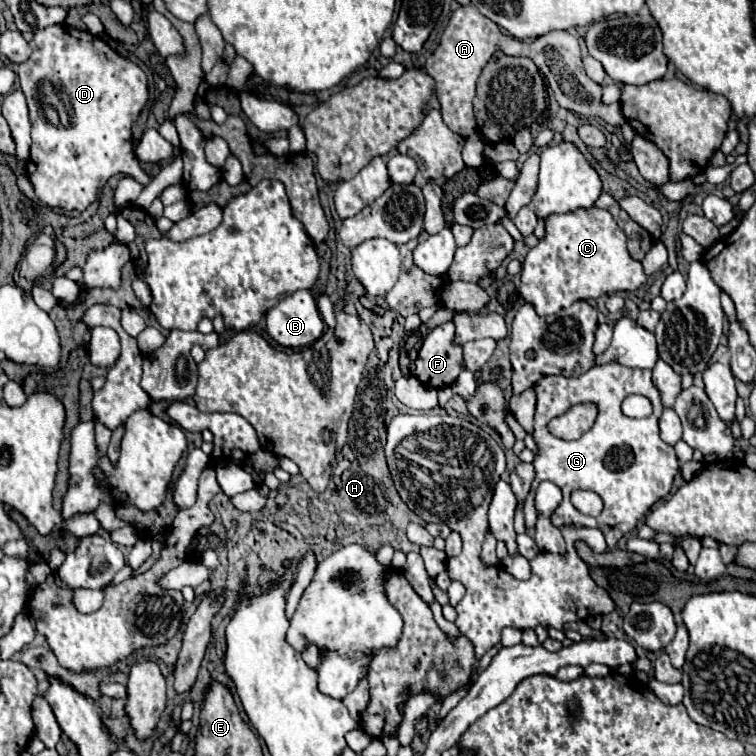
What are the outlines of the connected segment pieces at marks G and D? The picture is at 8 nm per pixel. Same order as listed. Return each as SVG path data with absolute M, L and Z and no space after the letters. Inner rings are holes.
M617 363L595 365L587 373L579 377L563 377L563 375L543 375L533 385L537 407L535 407L535 441L539 445L539 455L535 457L537 477L531 485L531 491L525 499L525 527L533 529L537 523L535 509L535 491L541 481L551 481L563 489L563 501L553 511L551 523L561 527L567 523L579 527L597 527L603 531L609 549L617 545L621 535L627 535L635 529L637 521L651 509L653 503L669 495L671 483L679 471L679 461L675 457L675 449L667 445L659 437L659 417L661 417L661 401L657 397L657 389L653 389L651 371L647 369L631 369ZM639 393L649 397L653 403L653 413L647 419L629 419L621 411L621 401L627 395ZM593 403L597 405L597 419L593 427L577 441L557 439L547 431L547 423L569 411L573 405ZM575 489L595 491L603 499L603 511L599 517L589 517L577 511L571 503L571 493Z
M51 25L35 31L31 49L31 57L19 65L17 75L21 91L27 99L29 119L33 125L31 157L26 165L26 173L41 203L67 211L85 211L96 200L97 195L102 193L105 177L113 177L115 173L129 173L139 183L149 185L151 177L147 177L147 173L141 168L131 141L132 125L149 99L145 73L129 59L117 55L99 37L93 37L89 31L79 31L69 25Z

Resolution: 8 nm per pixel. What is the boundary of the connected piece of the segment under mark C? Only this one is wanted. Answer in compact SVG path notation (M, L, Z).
M553 215L545 221L545 239L529 249L521 269L521 299L535 307L537 315L553 315L573 301L597 299L615 291L635 291L647 281L639 261L627 253L627 239L619 225L569 223L569 215Z

